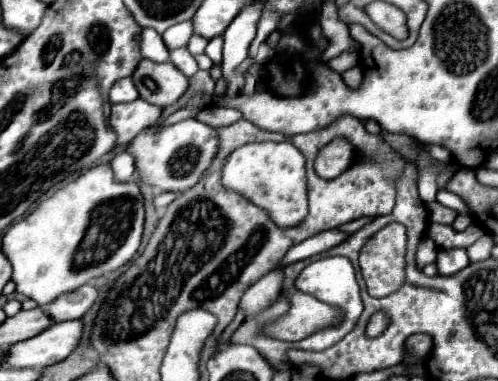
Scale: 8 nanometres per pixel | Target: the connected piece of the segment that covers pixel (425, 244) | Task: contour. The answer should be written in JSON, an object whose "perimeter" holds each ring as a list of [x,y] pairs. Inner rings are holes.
{"perimeter":[[[424,236],[418,244],[418,250],[416,250],[416,266],[422,270],[426,264],[432,264],[434,262],[434,256],[436,256],[436,248],[432,244],[432,240],[428,236]]]}

